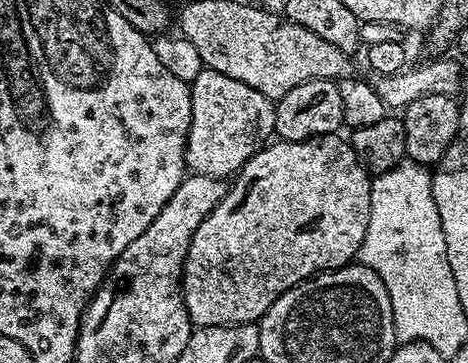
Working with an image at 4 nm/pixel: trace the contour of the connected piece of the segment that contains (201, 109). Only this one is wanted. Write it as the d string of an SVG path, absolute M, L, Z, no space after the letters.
M206 67L189 84L191 126L187 136L188 170L220 179L230 178L274 134L275 107L272 98L261 95L261 91L237 79L229 79L229 75L221 75L221 71Z

